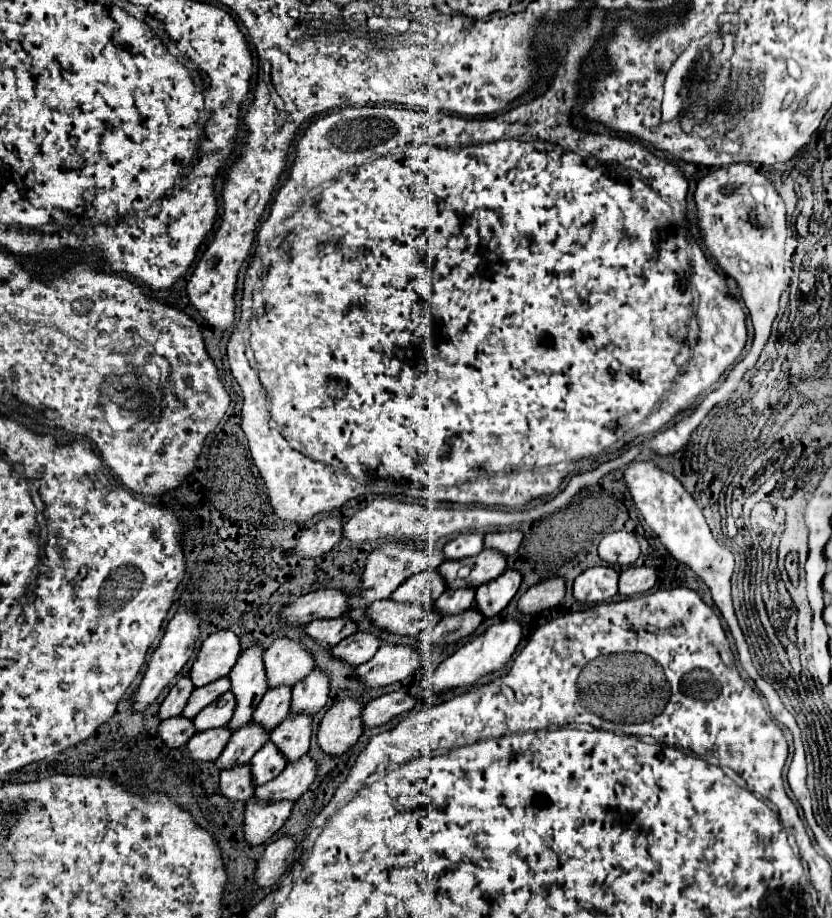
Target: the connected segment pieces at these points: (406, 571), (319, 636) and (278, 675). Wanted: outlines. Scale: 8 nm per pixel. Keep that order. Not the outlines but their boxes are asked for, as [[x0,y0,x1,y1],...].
[[359,542,443,604],[305,618,355,648],[263,636,313,688]]

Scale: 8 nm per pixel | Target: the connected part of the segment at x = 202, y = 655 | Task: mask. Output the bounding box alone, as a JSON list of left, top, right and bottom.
[189,630,241,688]

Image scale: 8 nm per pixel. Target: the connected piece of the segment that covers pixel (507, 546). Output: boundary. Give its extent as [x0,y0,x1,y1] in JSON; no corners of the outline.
[485,530,523,556]

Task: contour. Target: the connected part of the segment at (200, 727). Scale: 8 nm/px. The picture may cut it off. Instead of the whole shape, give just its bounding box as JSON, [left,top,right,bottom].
[193,692,235,732]

